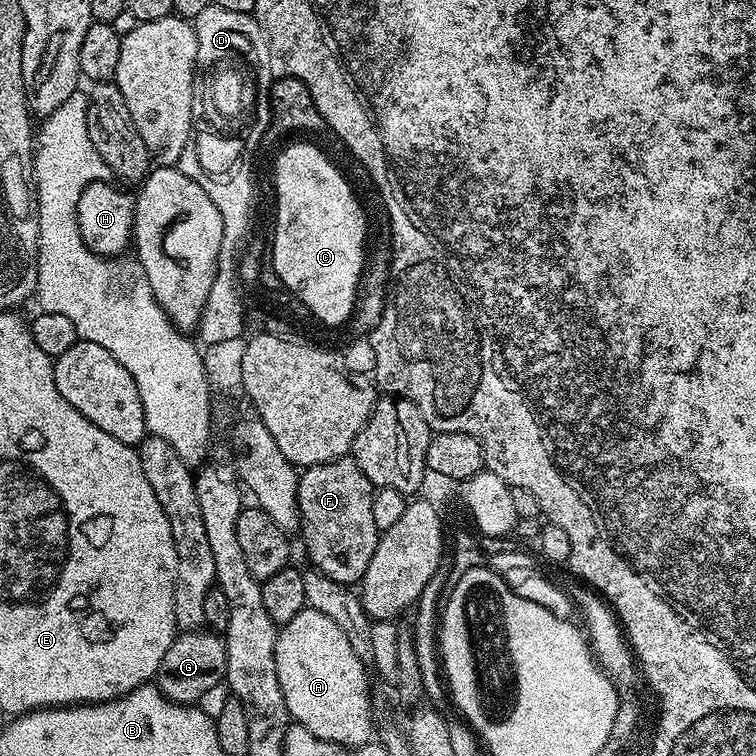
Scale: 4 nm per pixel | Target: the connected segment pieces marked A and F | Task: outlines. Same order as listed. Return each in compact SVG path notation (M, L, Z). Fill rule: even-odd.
M307 606L294 614L294 618L279 629L274 662L278 670L278 686L282 686L282 698L286 698L289 717L295 723L306 726L310 734L318 734L318 738L326 738L326 742L340 744L349 750L360 748L373 739L374 709L368 697L368 672L351 649L346 634L325 614Z
M351 458L315 464L312 468L303 469L299 478L299 535L304 536L308 564L334 582L347 586L359 585L380 541L381 529L374 524L371 505L374 485Z

